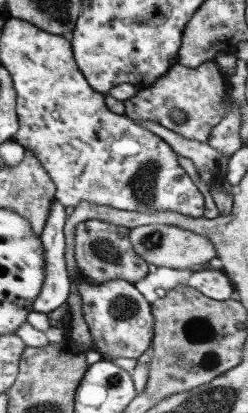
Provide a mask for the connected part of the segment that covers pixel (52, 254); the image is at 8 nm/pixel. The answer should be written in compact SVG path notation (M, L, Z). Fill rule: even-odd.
M53 199L46 224L40 231L39 239L43 248L43 281L40 292L31 304L34 312L48 314L58 308L68 298L70 281L64 261L64 237L62 226L65 223L64 206Z

